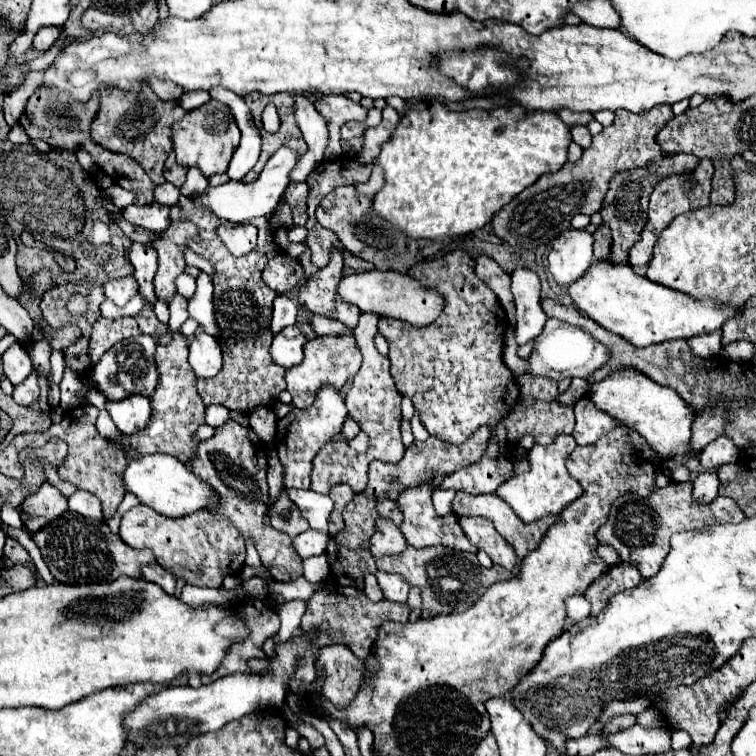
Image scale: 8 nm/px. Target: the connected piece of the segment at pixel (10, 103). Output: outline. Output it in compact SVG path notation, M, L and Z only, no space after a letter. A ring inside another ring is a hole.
M28 72L24 84L18 90L6 94L6 100L4 100L4 116L6 116L6 122L10 126L16 126L18 124L20 116L24 114L24 108L26 108L28 98L34 94L34 90L36 90L36 86L40 82L42 82L42 72Z

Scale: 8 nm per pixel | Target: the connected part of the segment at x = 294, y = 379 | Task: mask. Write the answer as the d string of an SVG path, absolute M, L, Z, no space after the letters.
M318 336L306 342L304 360L300 362L300 366L292 366L290 370L286 370L286 384L288 384L288 392L292 394L292 404L296 408L308 408L314 402L314 396L324 382L330 382L336 388L340 388L350 378L356 376L360 364L362 364L362 354L354 342L354 336L342 336L342 338Z

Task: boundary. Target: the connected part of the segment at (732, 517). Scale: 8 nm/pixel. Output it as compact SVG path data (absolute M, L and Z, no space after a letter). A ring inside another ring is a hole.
M670 482L666 488L656 488L648 498L640 498L634 492L626 492L622 496L618 496L612 504L606 524L596 532L596 538L600 544L616 548L622 562L634 564L644 578L650 578L650 576L658 574L660 564L668 556L670 536L674 532L696 530L696 528L704 528L704 526L712 526L712 524L724 524L724 522L742 522L744 518L746 518L744 512L738 508L738 504L732 498L718 496L712 504L696 504L696 500L692 500L692 482Z

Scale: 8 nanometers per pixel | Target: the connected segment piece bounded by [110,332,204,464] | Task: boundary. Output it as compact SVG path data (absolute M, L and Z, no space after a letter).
M174 332L168 344L158 344L156 368L160 380L152 396L152 416L146 428L132 436L122 436L118 442L116 440L110 442L116 444L120 450L136 450L142 456L160 452L160 454L176 456L180 462L190 464L200 442L196 438L196 430L198 426L204 424L204 404L196 392L196 374L188 364L188 344L180 332Z

